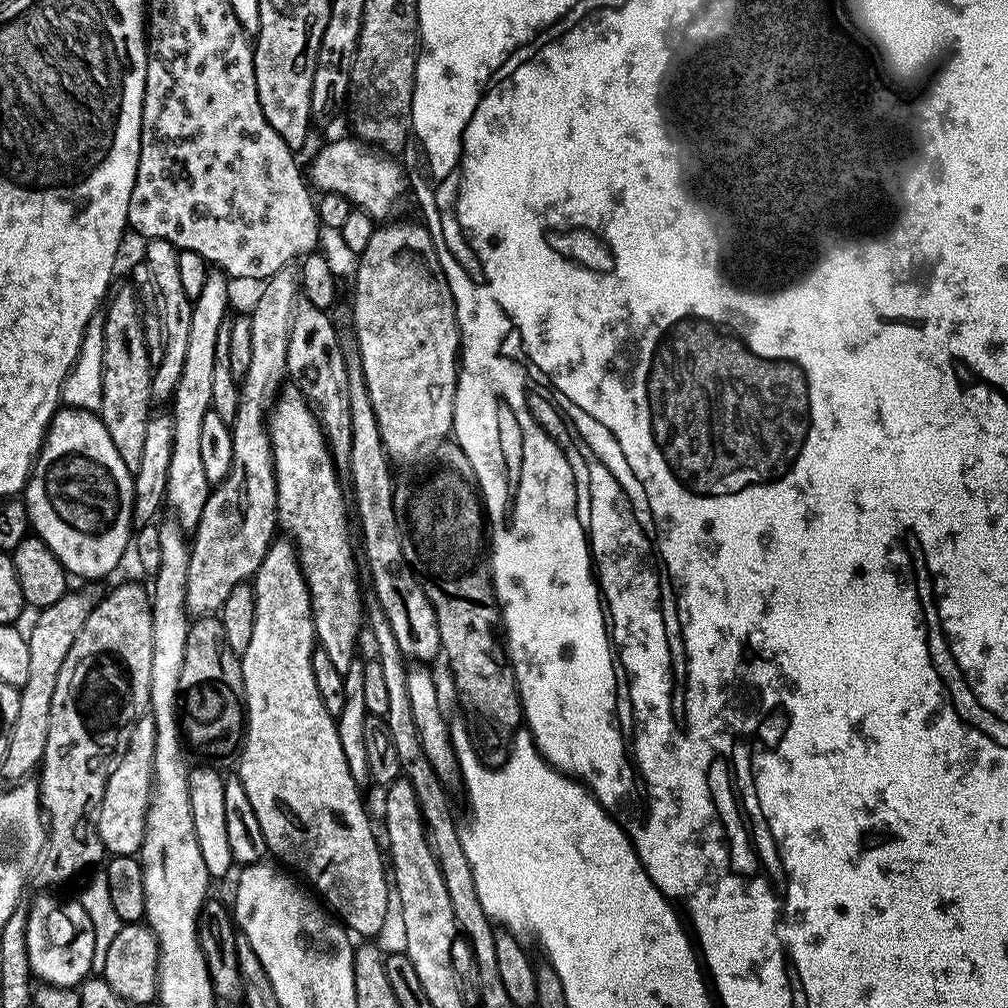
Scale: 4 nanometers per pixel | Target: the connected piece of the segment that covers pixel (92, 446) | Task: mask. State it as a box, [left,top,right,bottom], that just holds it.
[26,406,134,580]

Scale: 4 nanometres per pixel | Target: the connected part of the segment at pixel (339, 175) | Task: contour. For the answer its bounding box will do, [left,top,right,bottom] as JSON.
[310,140,406,222]

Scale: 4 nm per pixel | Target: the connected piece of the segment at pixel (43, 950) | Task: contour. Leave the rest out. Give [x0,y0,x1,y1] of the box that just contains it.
[26,896,94,989]

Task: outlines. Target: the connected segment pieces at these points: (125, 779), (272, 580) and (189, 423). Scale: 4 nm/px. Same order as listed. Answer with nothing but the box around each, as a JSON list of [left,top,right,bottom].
[[95,714,155,857],[238,539,390,938],[166,270,230,530]]

